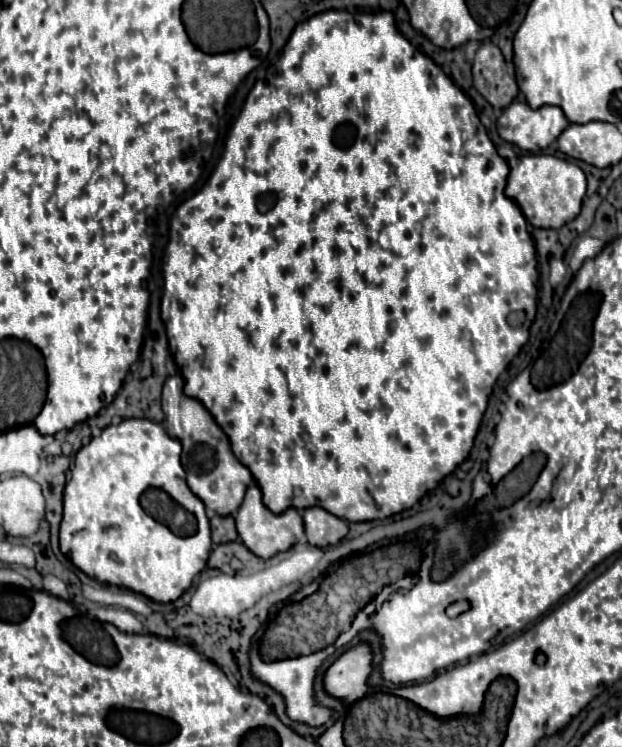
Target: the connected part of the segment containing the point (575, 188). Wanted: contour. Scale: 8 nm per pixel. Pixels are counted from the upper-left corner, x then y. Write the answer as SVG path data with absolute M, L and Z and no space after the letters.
M515 156L509 160L509 168L505 194L519 204L533 226L561 228L579 214L587 190L587 180L579 166L555 156Z

